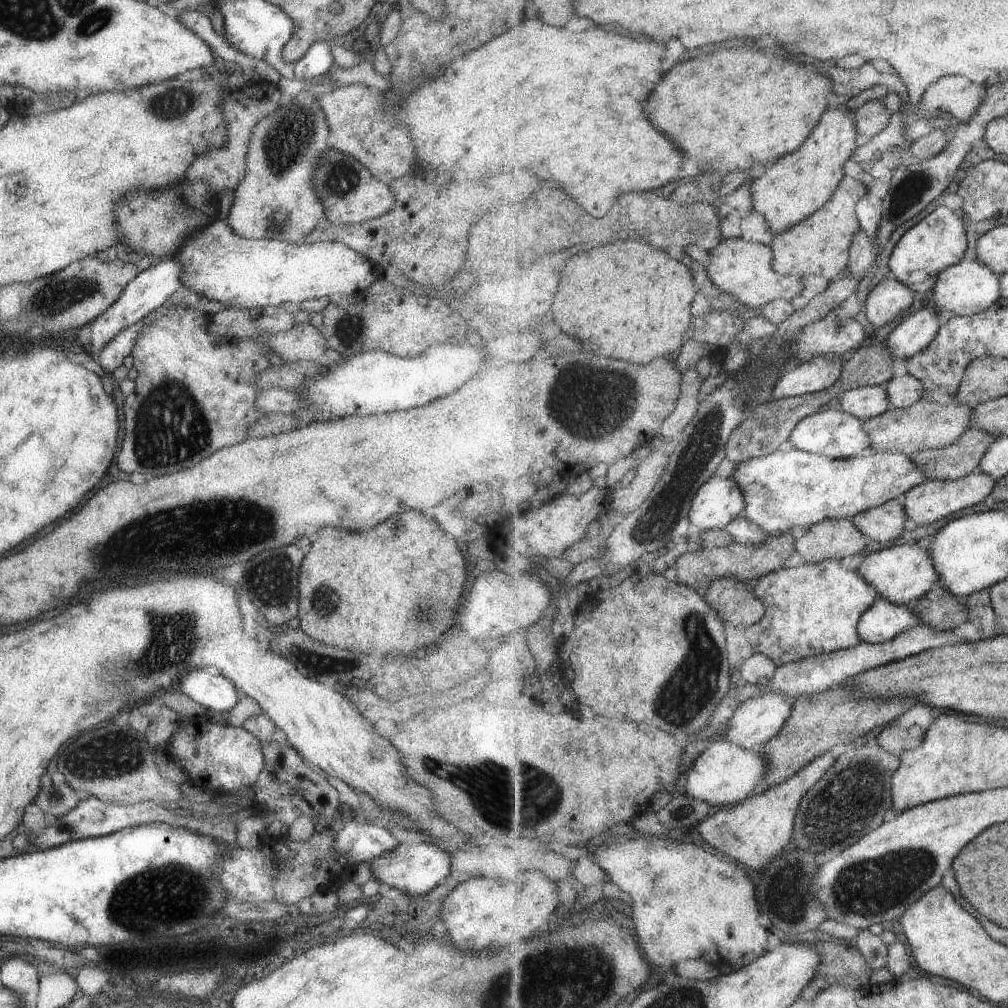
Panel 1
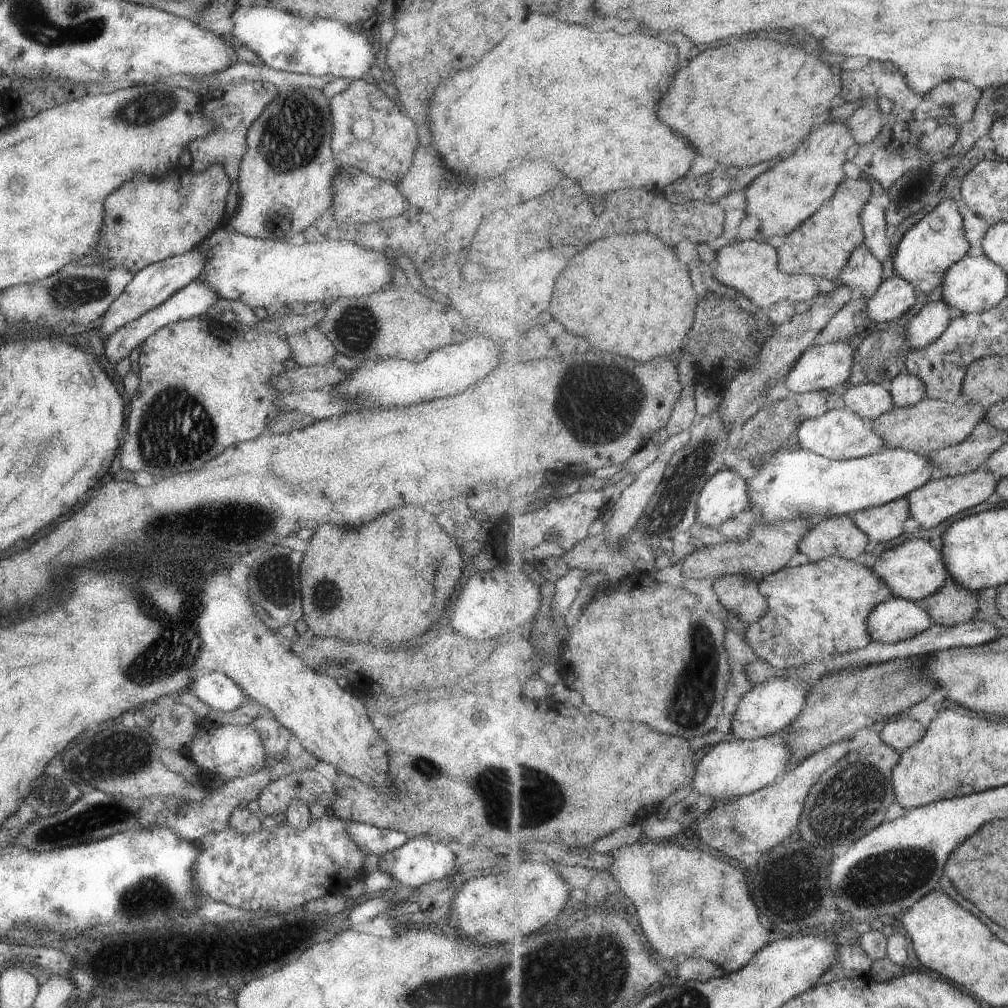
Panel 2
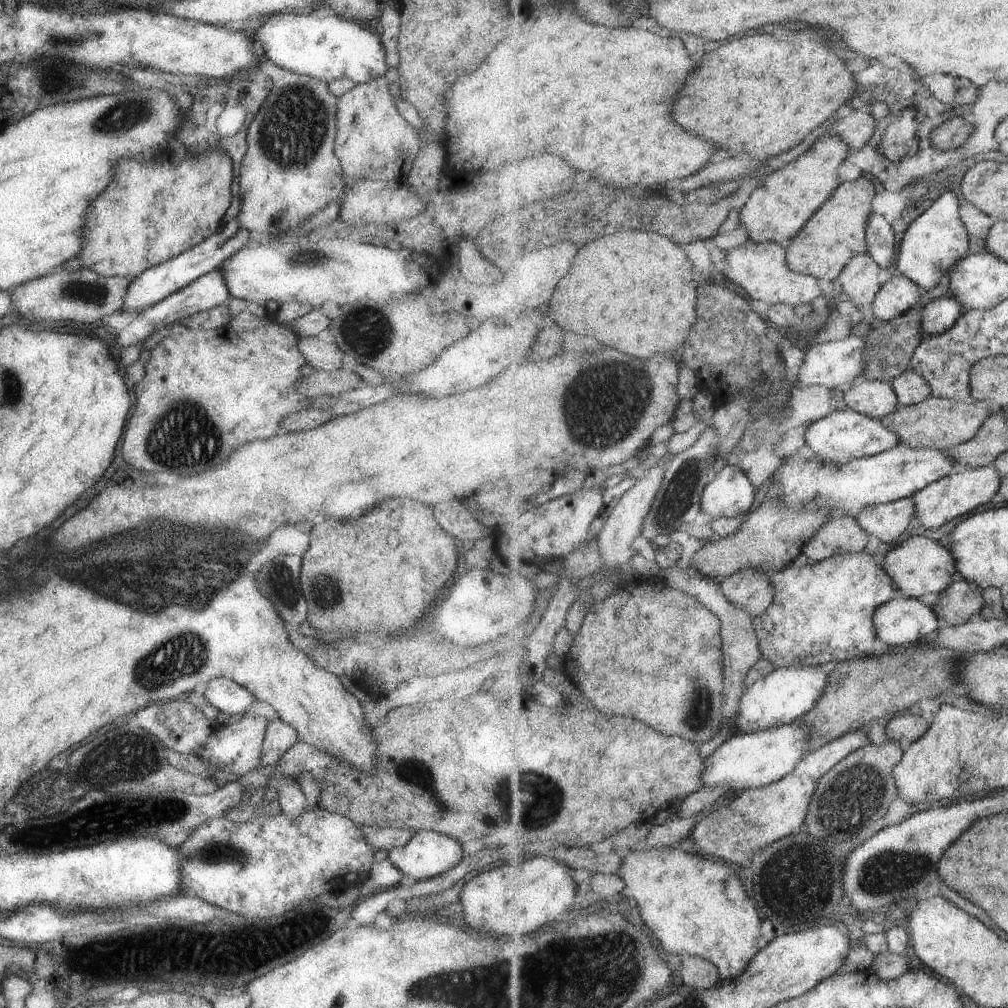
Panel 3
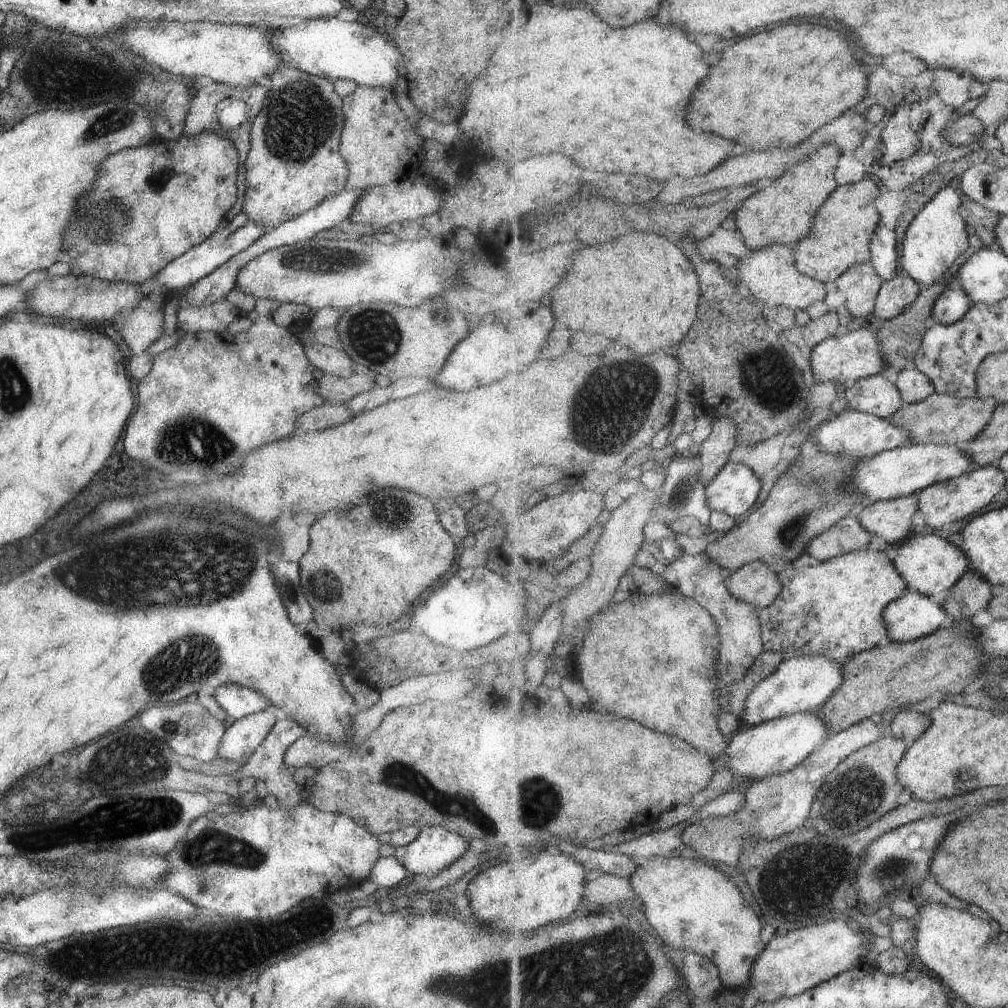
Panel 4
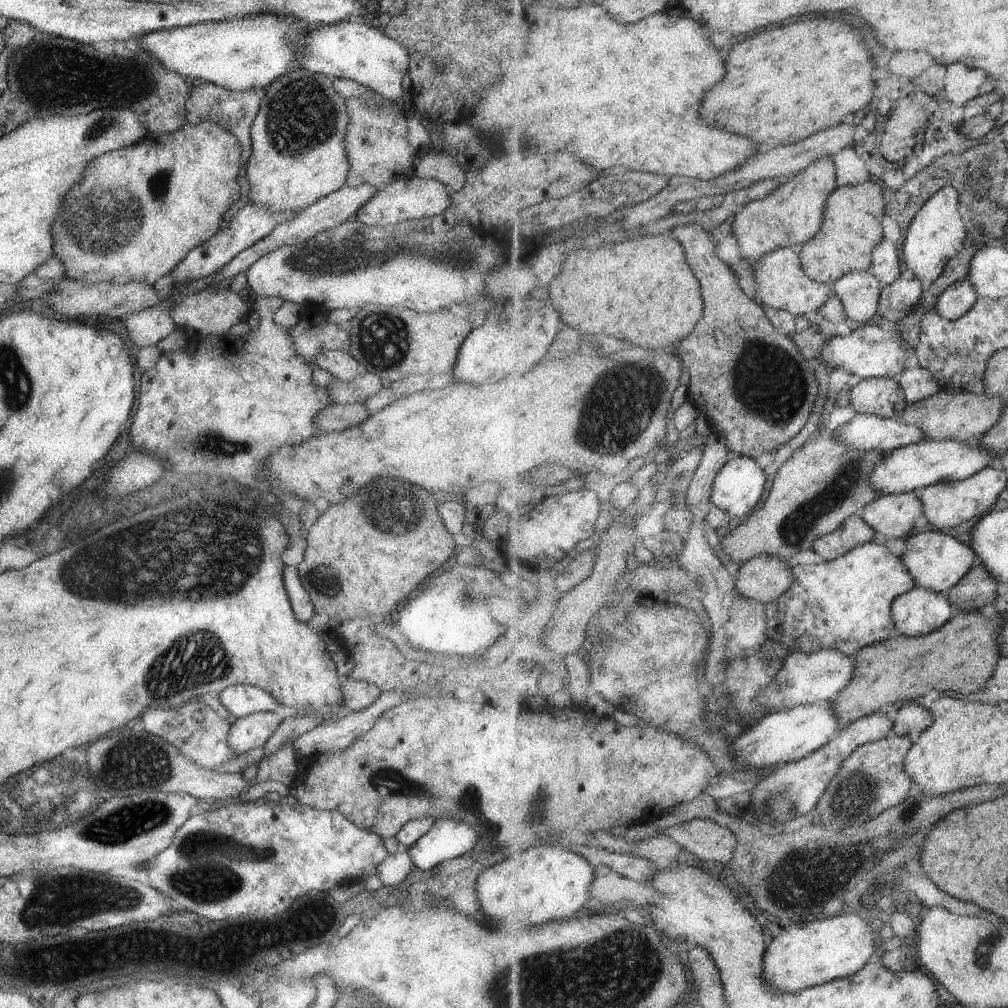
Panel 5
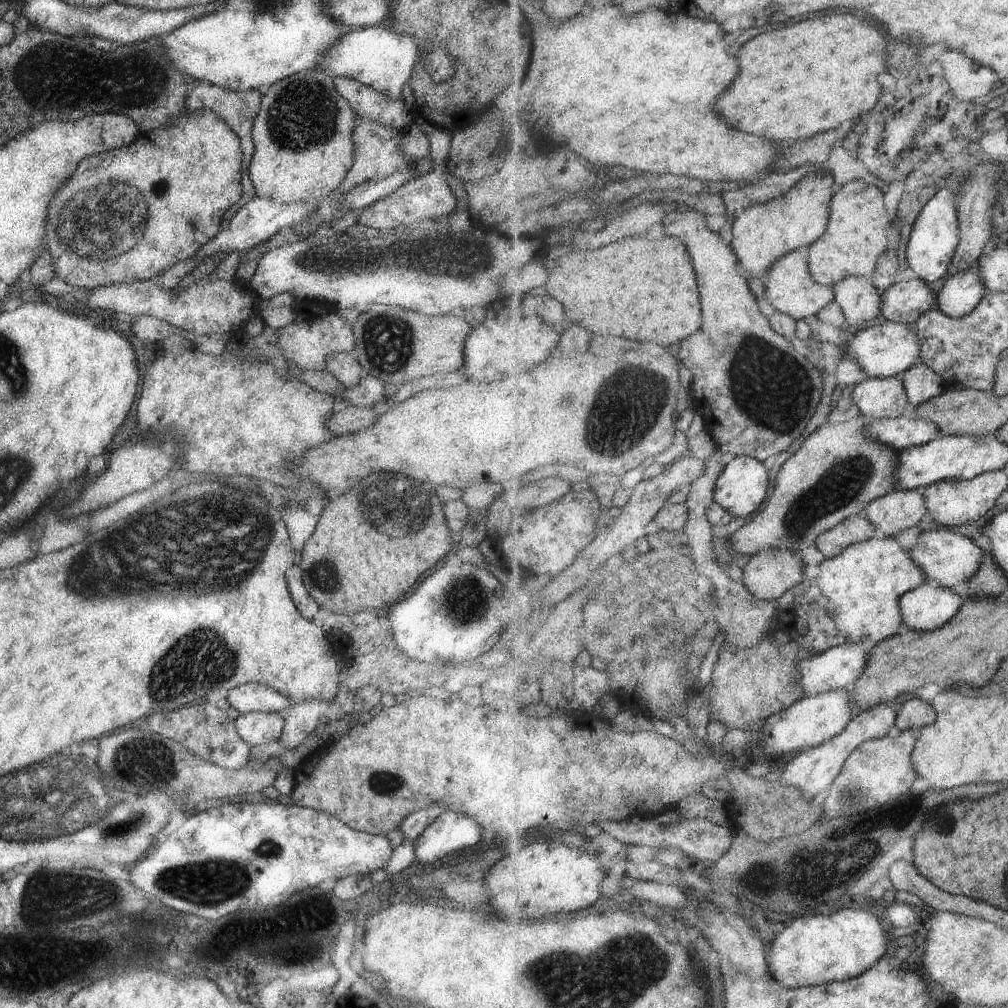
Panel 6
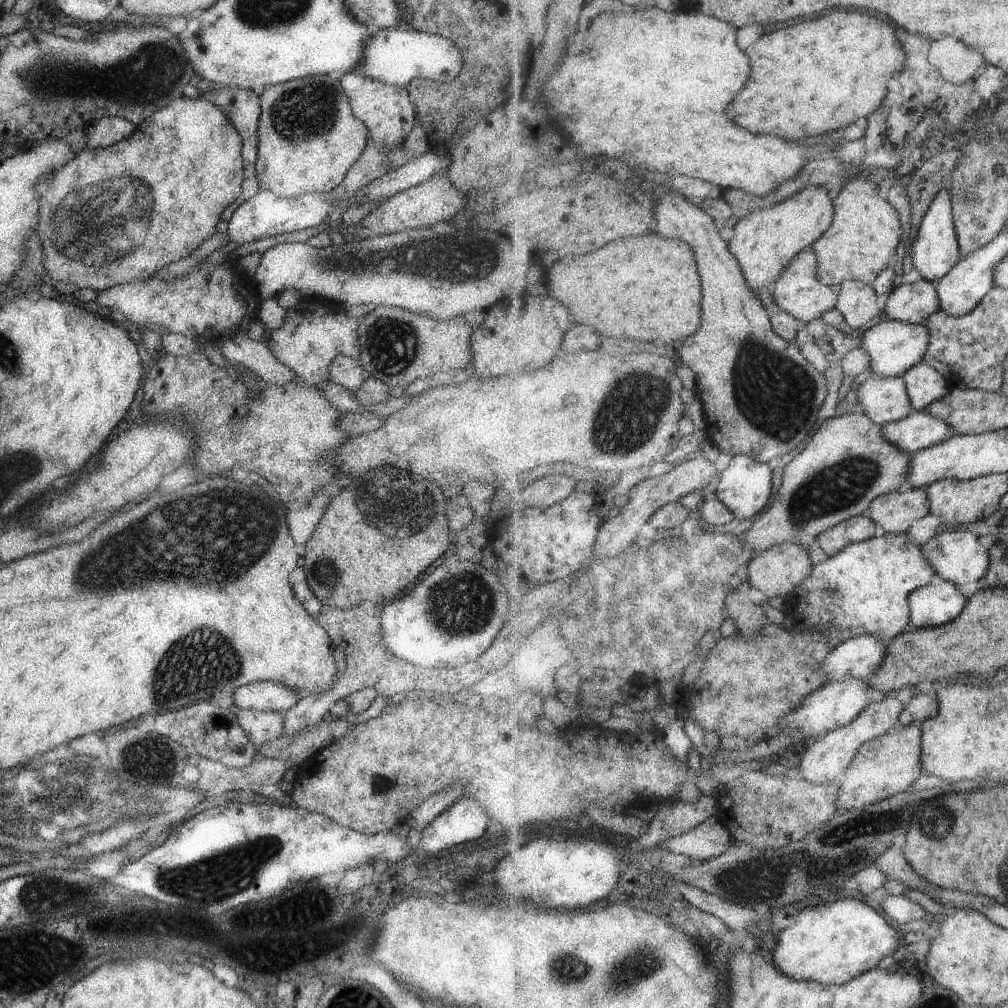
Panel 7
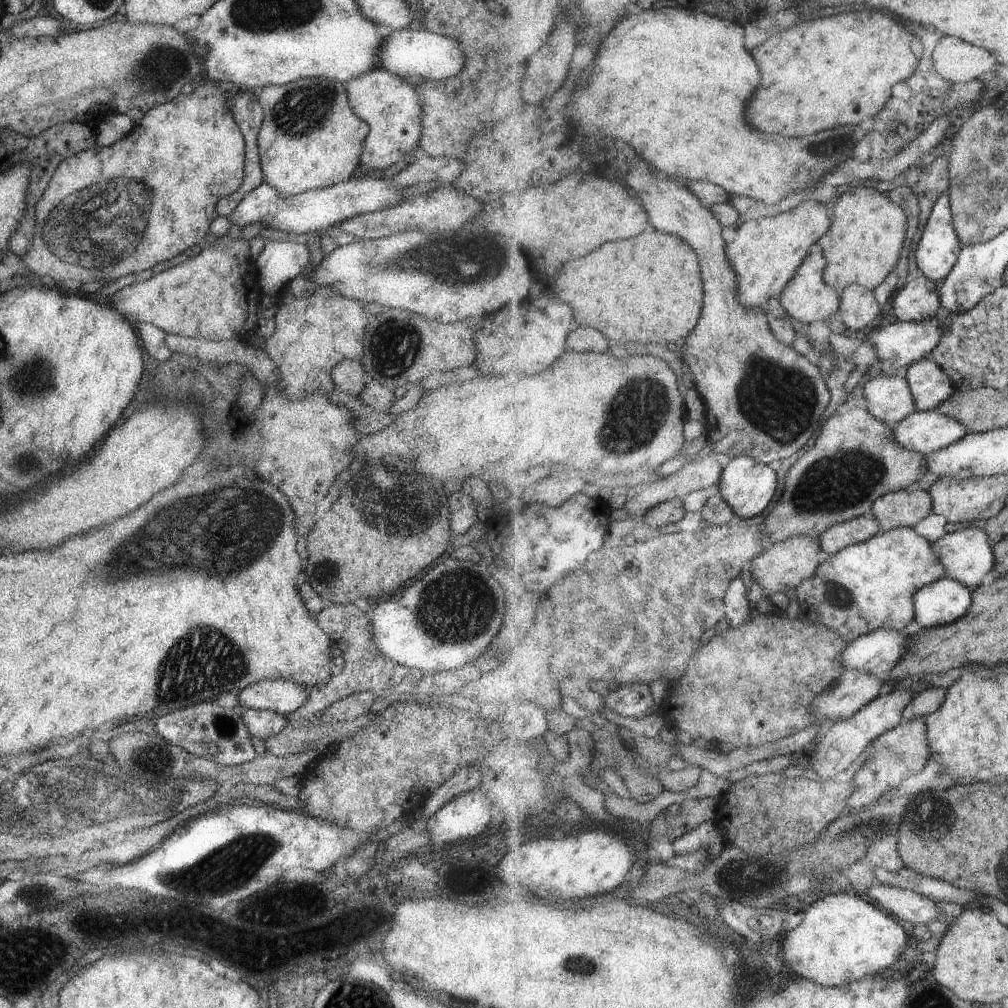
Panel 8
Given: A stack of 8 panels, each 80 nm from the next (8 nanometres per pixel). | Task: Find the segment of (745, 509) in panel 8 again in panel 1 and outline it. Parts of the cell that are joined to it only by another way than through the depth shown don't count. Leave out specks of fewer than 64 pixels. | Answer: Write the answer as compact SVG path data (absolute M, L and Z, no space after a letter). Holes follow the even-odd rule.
M713 476L695 496L689 518L698 532L722 530L745 508L745 494L737 480Z

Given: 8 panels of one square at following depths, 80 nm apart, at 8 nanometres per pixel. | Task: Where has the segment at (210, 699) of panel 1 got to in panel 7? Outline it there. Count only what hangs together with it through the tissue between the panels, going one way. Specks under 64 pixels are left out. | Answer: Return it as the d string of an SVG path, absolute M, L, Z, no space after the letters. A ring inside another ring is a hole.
M255 681L237 687L231 694L233 708L254 711L289 710L299 699L296 690L273 681Z

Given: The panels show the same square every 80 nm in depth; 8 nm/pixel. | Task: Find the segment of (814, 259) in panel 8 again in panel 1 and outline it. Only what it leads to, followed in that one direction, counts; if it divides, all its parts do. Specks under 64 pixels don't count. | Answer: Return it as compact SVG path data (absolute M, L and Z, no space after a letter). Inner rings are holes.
M743 238L723 239L715 244L712 249L708 248L708 253L709 261L706 267L712 283L719 286L723 292L735 296L735 300L745 302L745 306L760 308L767 304L771 304L773 300L785 299L790 301L795 297L804 296L805 294L803 278L801 278L801 276L781 275L773 269L774 253L769 245L758 243L757 241L743 240Z

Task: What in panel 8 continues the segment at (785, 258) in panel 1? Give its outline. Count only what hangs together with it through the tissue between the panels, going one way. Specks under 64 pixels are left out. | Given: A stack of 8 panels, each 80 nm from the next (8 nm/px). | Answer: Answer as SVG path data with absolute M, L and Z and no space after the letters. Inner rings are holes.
M862 183L850 186L850 190L843 193L836 202L834 208L834 219L832 228L818 242L821 255L828 262L824 270L825 282L831 285L841 296L845 287L851 285L861 285L869 290L875 290L889 273L895 270L903 244L907 238L907 214L901 210L897 204L891 202L883 193L879 193L875 188L863 186Z

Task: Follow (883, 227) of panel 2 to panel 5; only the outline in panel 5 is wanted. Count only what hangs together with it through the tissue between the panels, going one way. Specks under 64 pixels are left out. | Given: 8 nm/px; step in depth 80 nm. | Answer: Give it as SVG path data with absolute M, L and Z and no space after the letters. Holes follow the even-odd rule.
M883 237L873 251L871 271L883 288L901 279L901 260L895 245L889 238Z

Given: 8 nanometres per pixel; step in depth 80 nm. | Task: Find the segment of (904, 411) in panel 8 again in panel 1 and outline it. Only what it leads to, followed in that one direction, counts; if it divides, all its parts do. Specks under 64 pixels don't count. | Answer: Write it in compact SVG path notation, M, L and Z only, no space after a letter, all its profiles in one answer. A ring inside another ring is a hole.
M879 385L863 386L849 390L841 400L842 410L864 422L891 410L888 392Z

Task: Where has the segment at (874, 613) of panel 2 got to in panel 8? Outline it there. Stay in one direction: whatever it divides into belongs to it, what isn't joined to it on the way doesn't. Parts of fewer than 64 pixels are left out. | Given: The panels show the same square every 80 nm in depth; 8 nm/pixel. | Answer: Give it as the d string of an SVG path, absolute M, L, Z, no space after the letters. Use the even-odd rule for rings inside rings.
M945 576L926 586L914 598L915 621L923 630L963 618L972 606L973 589Z

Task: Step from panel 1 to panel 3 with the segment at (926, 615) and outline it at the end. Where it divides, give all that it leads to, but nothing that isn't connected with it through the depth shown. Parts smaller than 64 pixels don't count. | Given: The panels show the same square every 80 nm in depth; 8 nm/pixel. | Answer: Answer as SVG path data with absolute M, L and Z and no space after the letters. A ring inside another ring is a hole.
M959 572L946 591L925 595L922 601L928 603L944 624L951 627L968 622L975 614L981 614L986 602L983 591L962 578Z

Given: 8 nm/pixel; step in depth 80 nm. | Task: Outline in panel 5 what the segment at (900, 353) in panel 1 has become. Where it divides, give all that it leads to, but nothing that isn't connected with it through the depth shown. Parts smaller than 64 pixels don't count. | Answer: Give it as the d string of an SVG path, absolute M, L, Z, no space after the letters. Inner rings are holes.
M969 278L952 284L937 301L935 310L947 320L955 322L977 304L979 296Z

